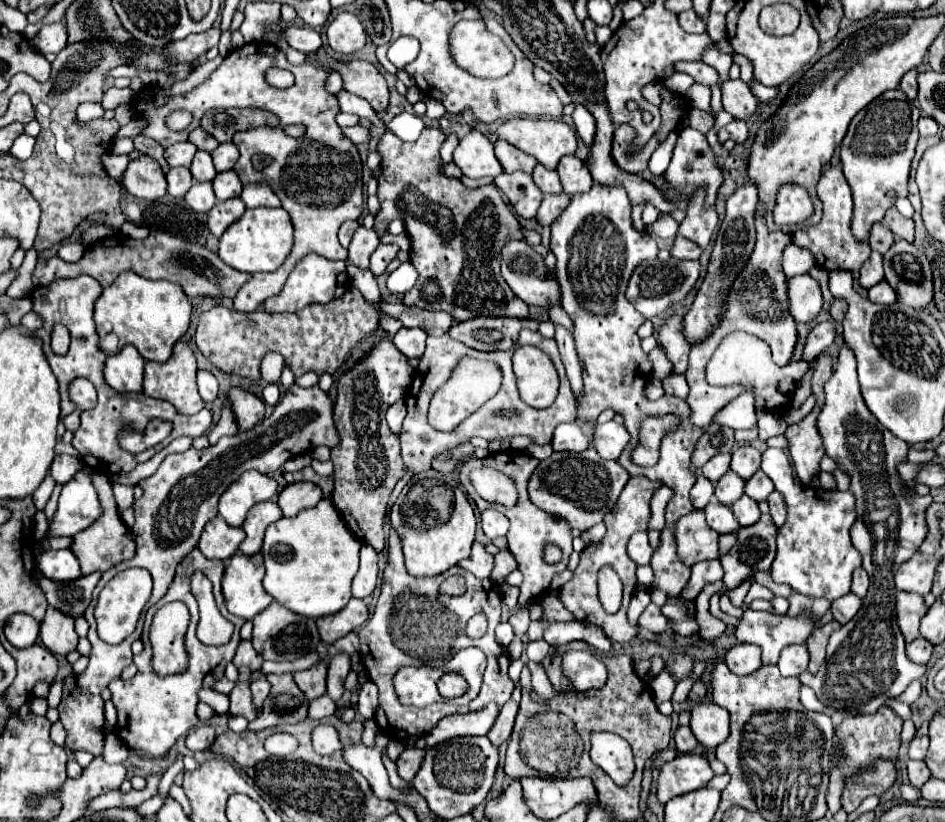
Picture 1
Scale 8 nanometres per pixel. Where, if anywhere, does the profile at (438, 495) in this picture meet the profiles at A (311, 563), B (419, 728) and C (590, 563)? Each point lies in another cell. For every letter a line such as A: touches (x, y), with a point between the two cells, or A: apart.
A: apart
B: touches (402, 553)
C: apart

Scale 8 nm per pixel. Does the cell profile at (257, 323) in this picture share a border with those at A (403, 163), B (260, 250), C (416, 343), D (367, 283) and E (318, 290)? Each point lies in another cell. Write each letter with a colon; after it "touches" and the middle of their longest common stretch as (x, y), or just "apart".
A: touches (428, 309)
B: apart
C: touches (416, 327)
D: touches (364, 295)
E: touches (301, 308)

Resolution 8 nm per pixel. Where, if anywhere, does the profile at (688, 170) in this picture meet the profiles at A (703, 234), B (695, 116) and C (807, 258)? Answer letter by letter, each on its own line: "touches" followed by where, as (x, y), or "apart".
A: touches (705, 195)
B: touches (695, 128)
C: apart

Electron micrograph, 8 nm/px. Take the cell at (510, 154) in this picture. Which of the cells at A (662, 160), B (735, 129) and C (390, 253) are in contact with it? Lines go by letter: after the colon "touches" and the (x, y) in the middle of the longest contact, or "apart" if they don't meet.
A: apart
B: apart
C: apart

